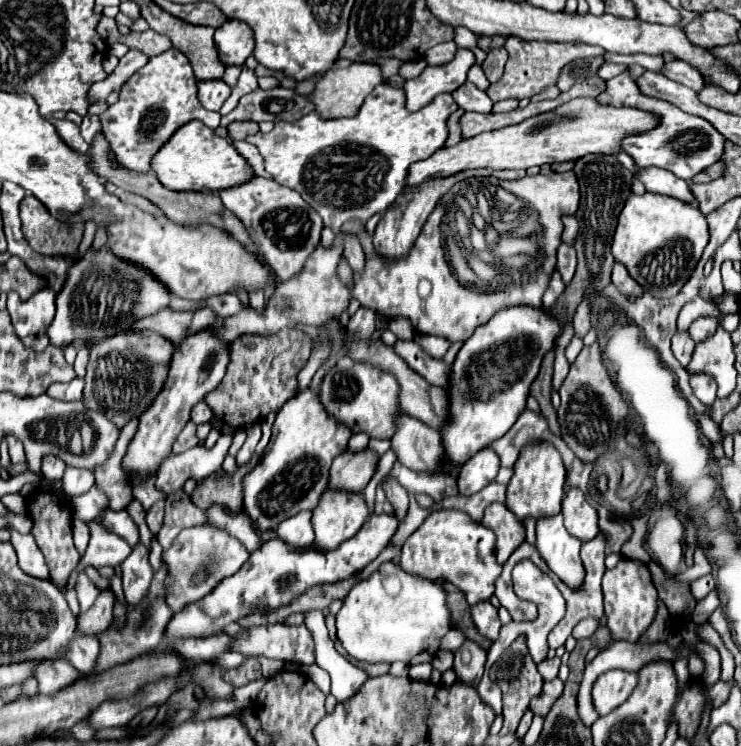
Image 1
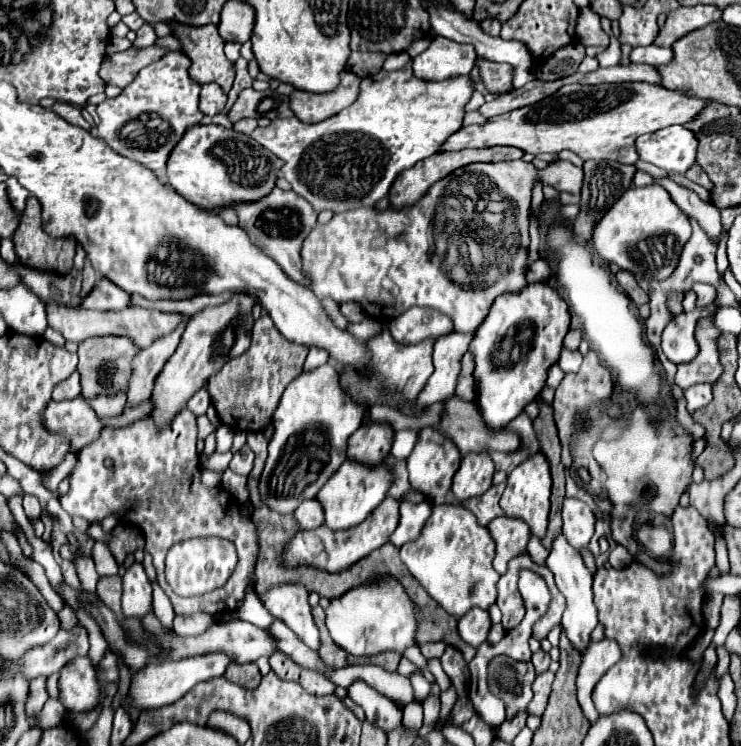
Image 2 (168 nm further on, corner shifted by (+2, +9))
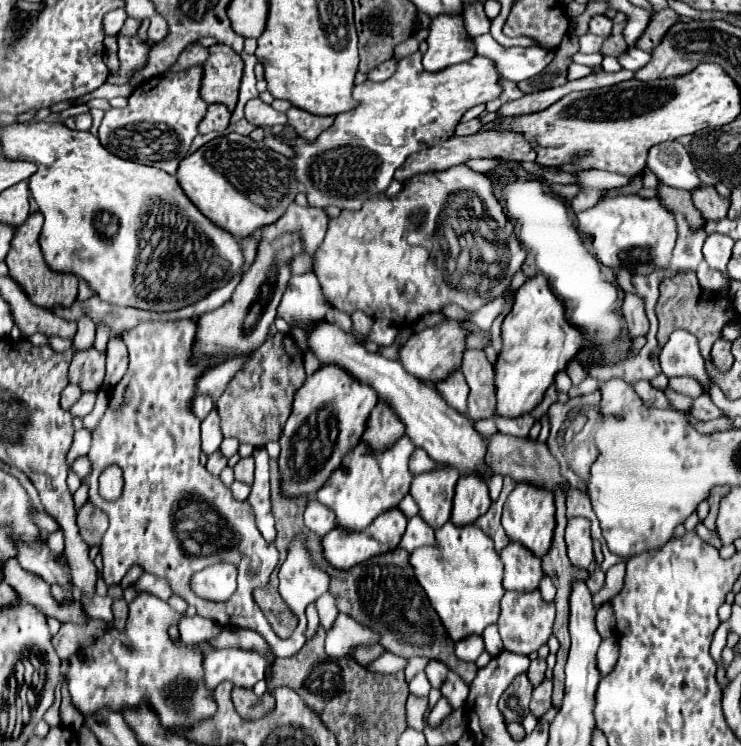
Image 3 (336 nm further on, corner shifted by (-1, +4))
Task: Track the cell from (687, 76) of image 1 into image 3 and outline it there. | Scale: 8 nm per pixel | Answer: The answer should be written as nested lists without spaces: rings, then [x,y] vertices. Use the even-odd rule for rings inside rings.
[[[628,46],[628,48],[624,50],[624,54],[618,56],[618,62],[620,62],[622,68],[636,72],[636,70],[640,70],[642,66],[646,66],[646,64],[650,62],[650,54],[638,50],[636,46]]]

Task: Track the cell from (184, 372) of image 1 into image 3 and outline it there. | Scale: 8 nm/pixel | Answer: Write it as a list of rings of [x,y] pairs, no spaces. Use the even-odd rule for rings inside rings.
[[[282,234],[280,238],[274,238],[272,242],[260,238],[256,260],[244,272],[232,298],[218,310],[200,316],[198,336],[194,346],[196,354],[212,356],[220,352],[236,352],[238,356],[242,356],[244,352],[258,348],[268,336],[268,330],[276,318],[276,308],[288,286],[288,278],[292,276],[290,262],[300,254],[304,254],[304,246],[300,246],[298,234]]]

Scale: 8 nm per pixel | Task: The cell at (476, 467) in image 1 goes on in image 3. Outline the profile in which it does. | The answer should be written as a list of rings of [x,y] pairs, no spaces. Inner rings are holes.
[[[468,474],[460,478],[456,484],[456,496],[454,496],[454,508],[452,508],[454,526],[474,524],[476,518],[488,512],[490,504],[492,502],[490,502],[488,486],[484,478],[478,478],[476,474]]]

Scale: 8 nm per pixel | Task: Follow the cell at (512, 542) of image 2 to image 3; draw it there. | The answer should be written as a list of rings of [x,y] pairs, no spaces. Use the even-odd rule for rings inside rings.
[[[510,542],[506,550],[500,554],[504,564],[504,588],[514,592],[530,592],[538,590],[540,580],[544,576],[540,558],[536,558],[524,546]]]

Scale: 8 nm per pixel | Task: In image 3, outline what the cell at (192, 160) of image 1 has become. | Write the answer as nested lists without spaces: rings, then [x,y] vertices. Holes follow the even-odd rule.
[[[232,132],[214,138],[184,158],[176,176],[186,196],[204,216],[236,238],[248,238],[260,226],[276,222],[294,202],[294,196],[300,192],[294,172],[296,168],[290,158],[266,148],[262,142]]]

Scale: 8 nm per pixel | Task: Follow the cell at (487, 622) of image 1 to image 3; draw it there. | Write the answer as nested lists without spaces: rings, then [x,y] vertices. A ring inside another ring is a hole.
[[[468,636],[456,644],[454,654],[464,662],[476,662],[476,658],[484,652],[484,642],[480,636]]]

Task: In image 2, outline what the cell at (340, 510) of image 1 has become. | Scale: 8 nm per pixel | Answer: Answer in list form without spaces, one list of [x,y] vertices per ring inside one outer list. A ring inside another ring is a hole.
[[[347,459],[341,465],[341,469],[337,469],[337,473],[333,473],[333,477],[321,487],[321,493],[317,493],[317,501],[323,505],[325,511],[325,525],[333,531],[351,529],[359,525],[385,499],[385,493],[391,487],[391,483],[393,473],[387,467],[379,465],[369,469],[367,465]]]

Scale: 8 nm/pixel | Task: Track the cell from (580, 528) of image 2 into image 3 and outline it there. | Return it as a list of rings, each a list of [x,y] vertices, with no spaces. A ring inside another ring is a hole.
[[[572,518],[566,526],[568,558],[576,568],[588,568],[594,562],[590,522],[586,518]]]

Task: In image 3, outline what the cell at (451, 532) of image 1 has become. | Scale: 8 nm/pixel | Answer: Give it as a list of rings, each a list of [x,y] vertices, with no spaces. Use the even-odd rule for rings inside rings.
[[[446,522],[436,530],[436,540],[436,548],[420,548],[410,554],[416,580],[444,622],[444,628],[448,628],[452,642],[460,642],[472,634],[480,636],[486,626],[498,622],[500,600],[506,592],[502,586],[502,560],[492,546],[492,538],[474,524],[458,528]]]

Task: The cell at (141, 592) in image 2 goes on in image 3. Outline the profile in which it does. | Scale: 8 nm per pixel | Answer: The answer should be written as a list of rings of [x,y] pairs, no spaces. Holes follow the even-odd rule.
[[[140,592],[138,598],[130,604],[130,616],[124,632],[114,632],[114,640],[108,640],[108,632],[98,638],[92,646],[82,648],[80,652],[72,654],[68,658],[68,674],[64,674],[70,702],[82,716],[94,716],[102,708],[108,708],[112,712],[124,712],[126,708],[138,708],[140,704],[148,704],[164,730],[168,728],[188,728],[196,722],[202,722],[202,718],[212,718],[216,714],[216,702],[212,698],[212,690],[204,686],[204,674],[202,674],[202,660],[204,652],[200,648],[184,644],[180,638],[170,638],[168,628],[172,622],[176,622],[180,616],[160,598]]]

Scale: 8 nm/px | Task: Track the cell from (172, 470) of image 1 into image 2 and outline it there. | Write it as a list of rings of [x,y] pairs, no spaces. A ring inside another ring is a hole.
[[[219,425],[215,435],[217,435],[217,451],[227,453],[233,443],[233,429],[229,429],[227,425]]]

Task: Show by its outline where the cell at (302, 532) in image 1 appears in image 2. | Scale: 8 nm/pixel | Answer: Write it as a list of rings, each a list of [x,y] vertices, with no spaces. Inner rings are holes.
[[[317,499],[303,501],[303,503],[295,509],[293,517],[297,517],[301,529],[307,529],[307,531],[321,527],[323,521],[325,521],[325,519],[323,519],[323,509],[321,509],[321,505],[319,505]]]

